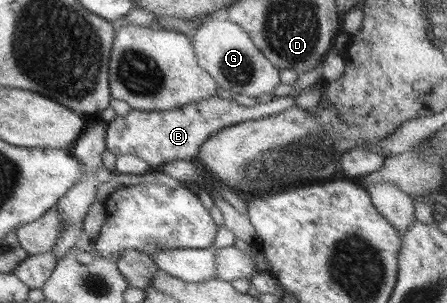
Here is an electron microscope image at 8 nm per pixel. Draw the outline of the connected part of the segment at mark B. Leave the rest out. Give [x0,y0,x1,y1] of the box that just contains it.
[105,93,295,170]

